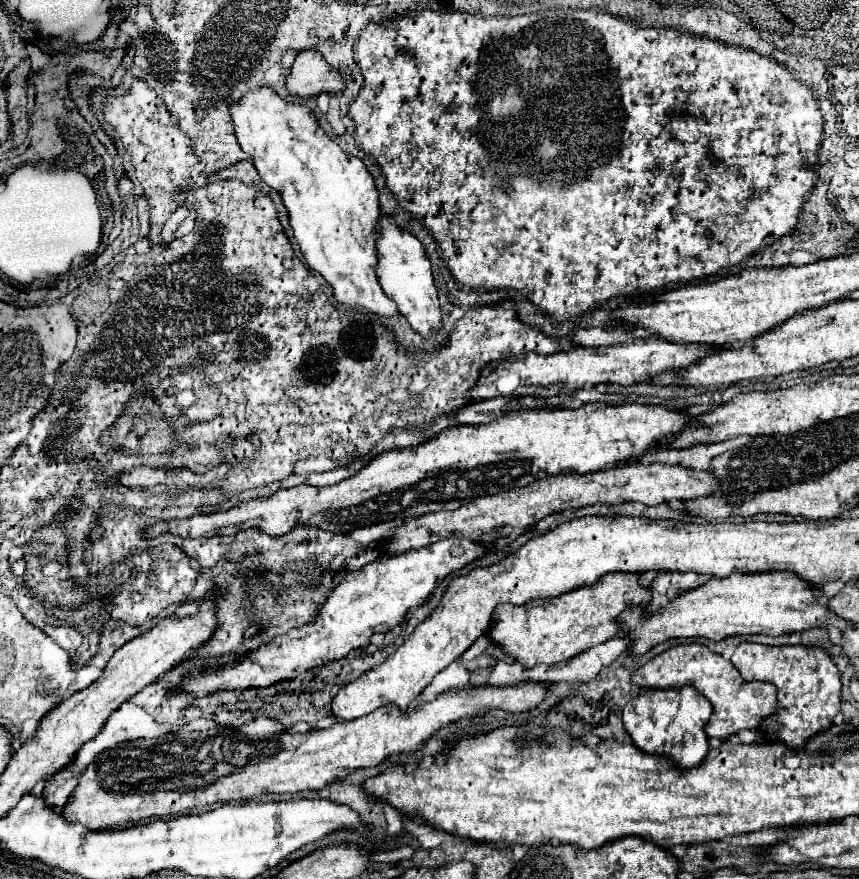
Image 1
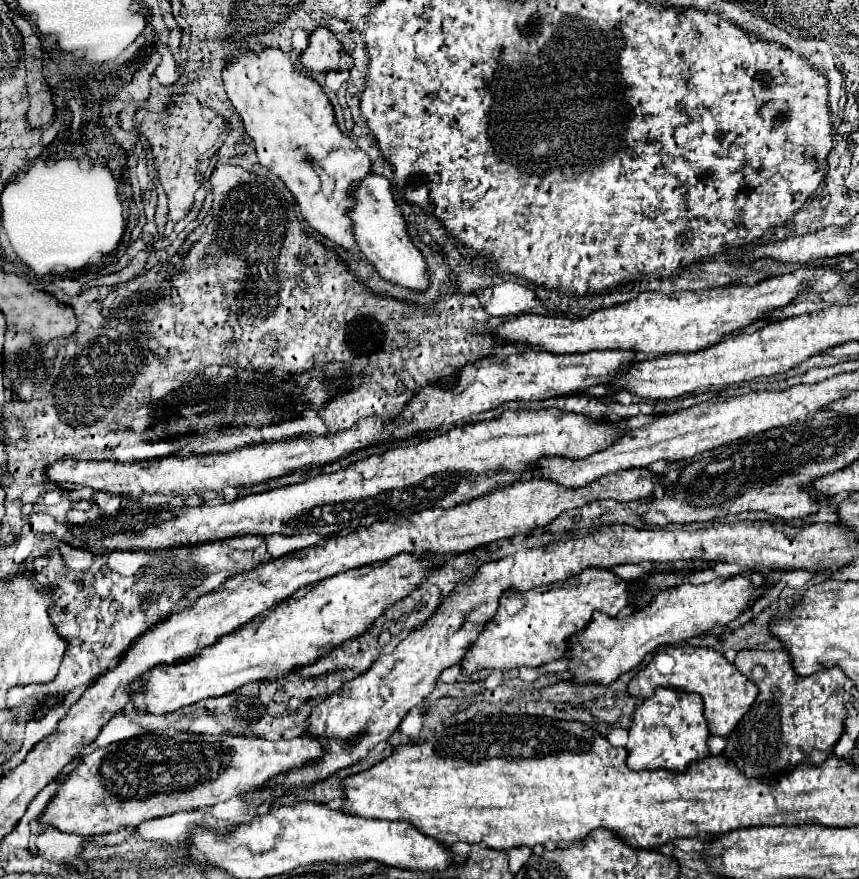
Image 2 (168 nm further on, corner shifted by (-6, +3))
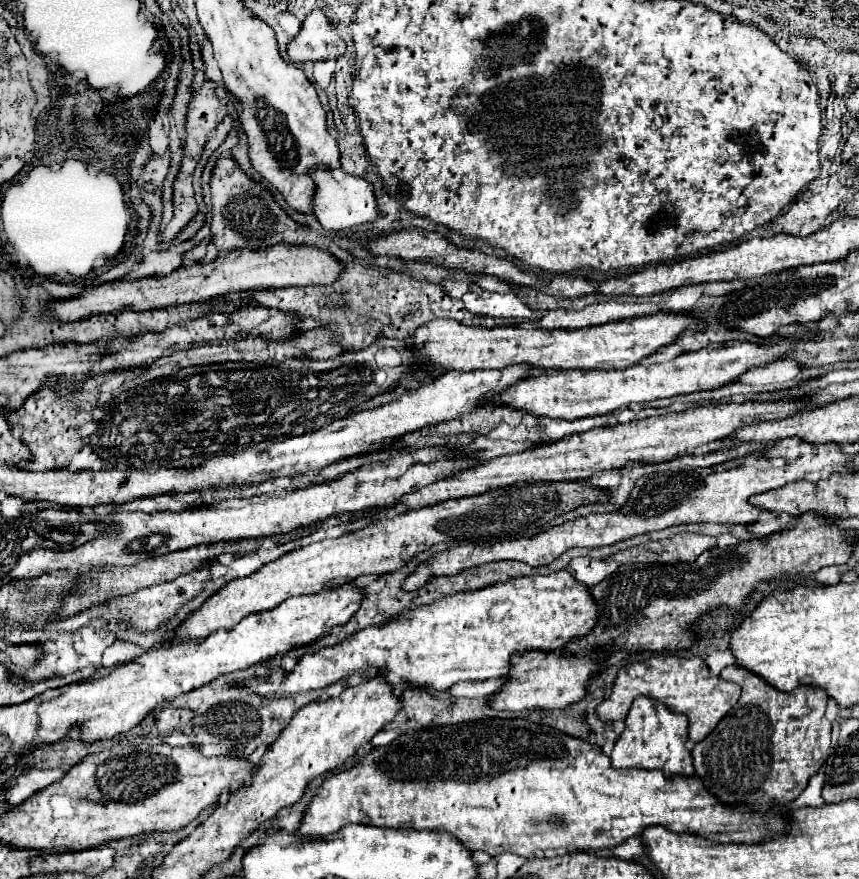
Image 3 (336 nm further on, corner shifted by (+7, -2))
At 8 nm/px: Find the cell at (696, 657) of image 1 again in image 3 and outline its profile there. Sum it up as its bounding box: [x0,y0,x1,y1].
[596,655,740,743]

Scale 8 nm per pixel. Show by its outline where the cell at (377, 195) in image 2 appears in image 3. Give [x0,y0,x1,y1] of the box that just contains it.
[310,169,378,231]

